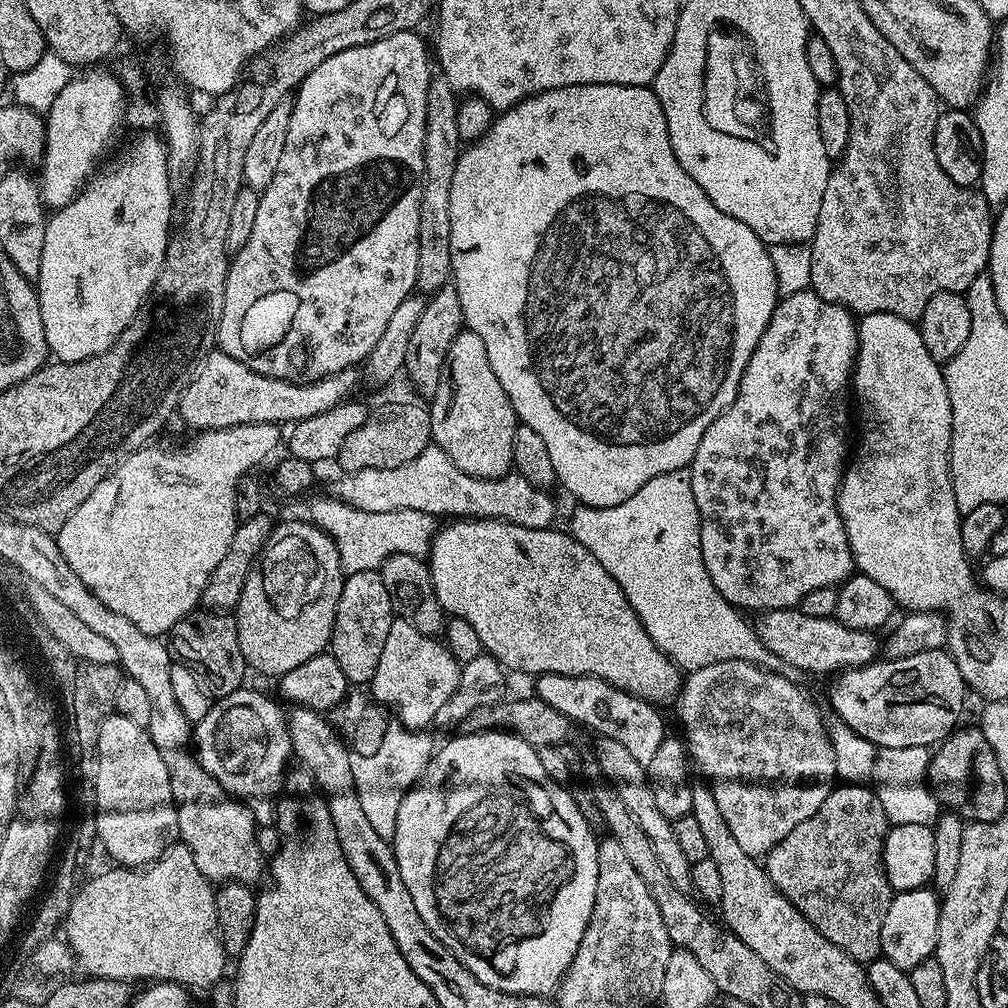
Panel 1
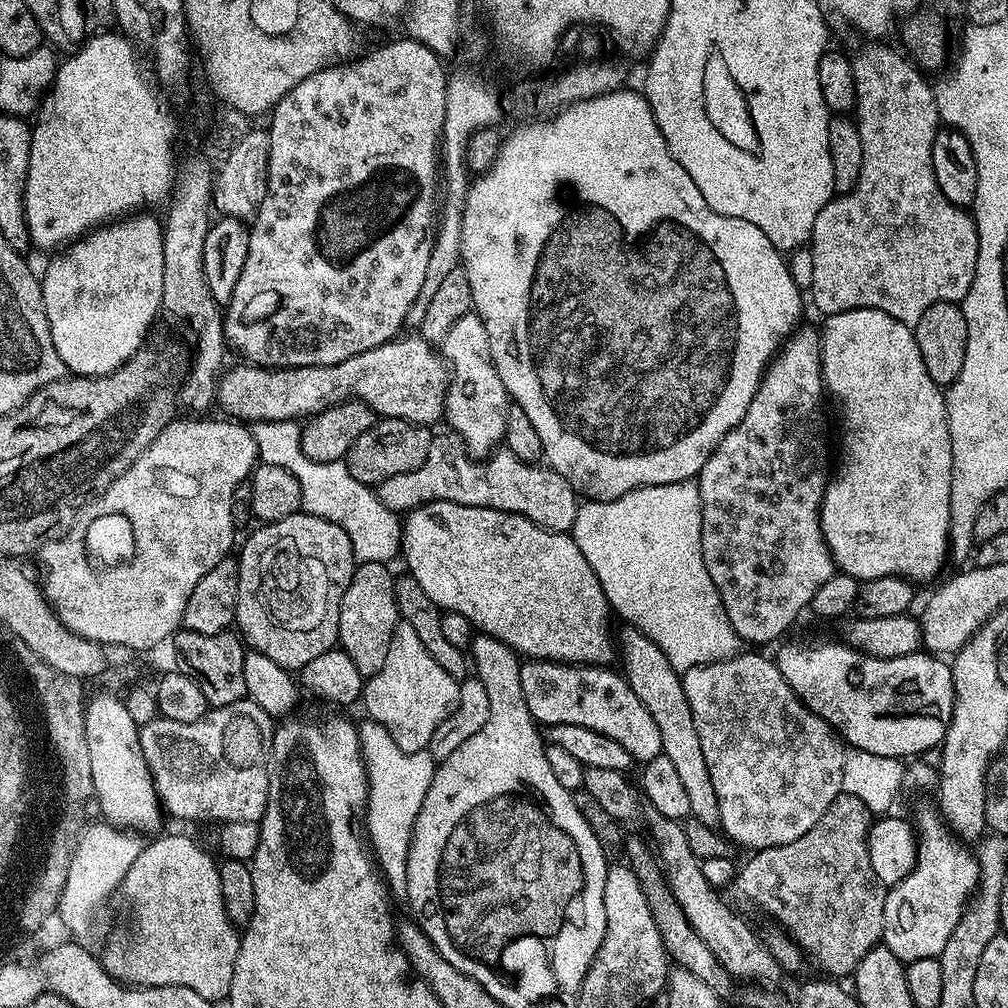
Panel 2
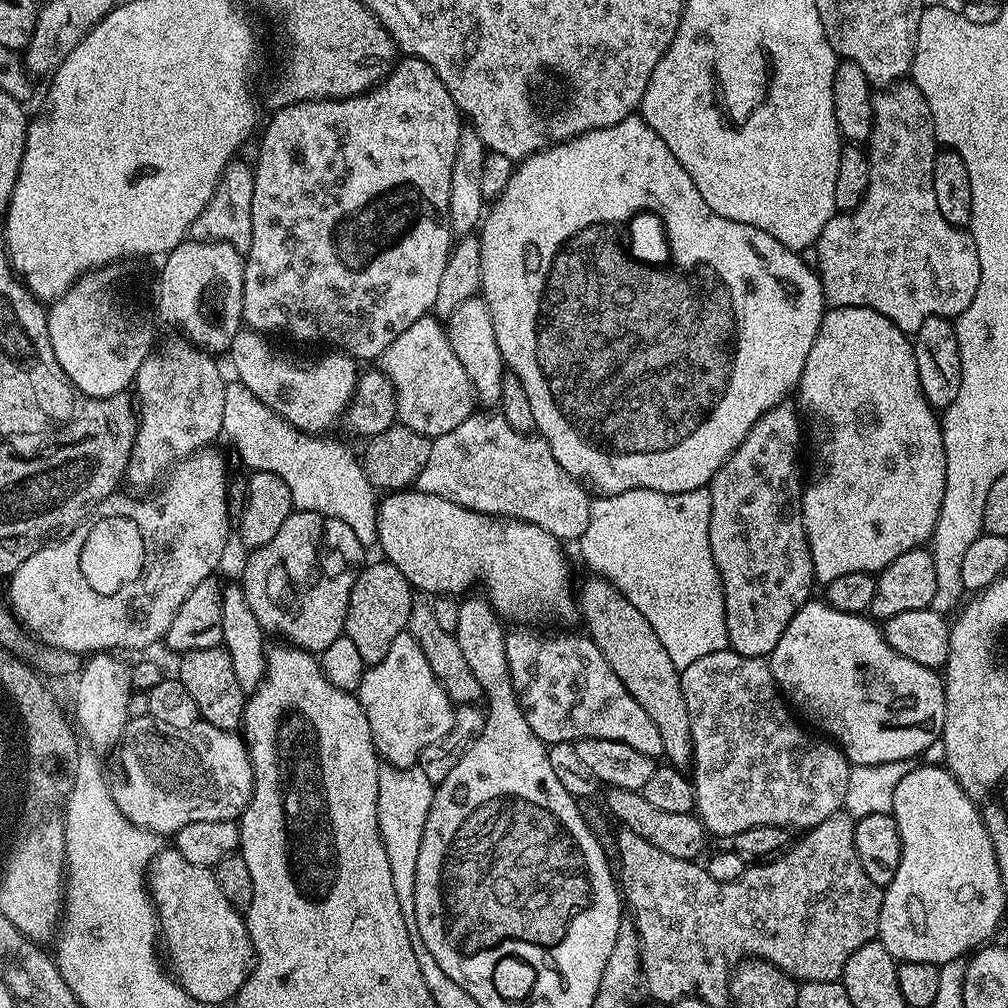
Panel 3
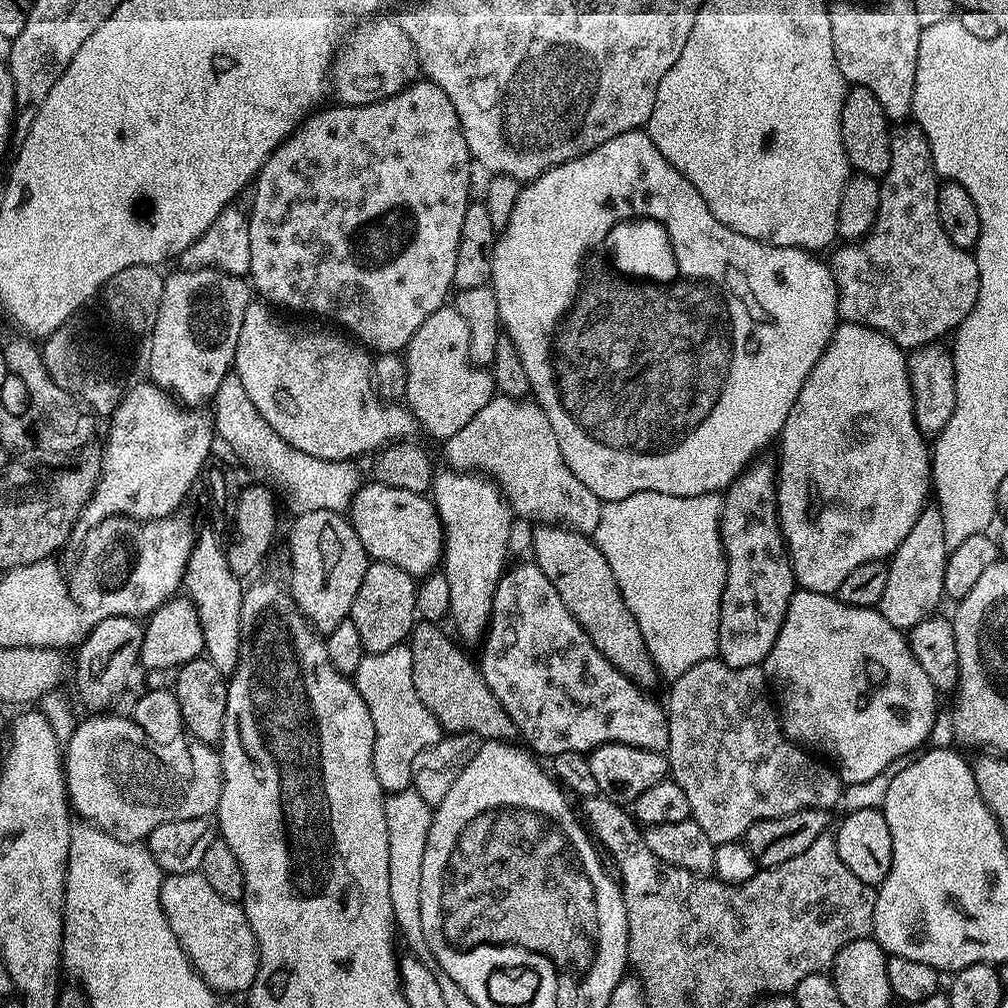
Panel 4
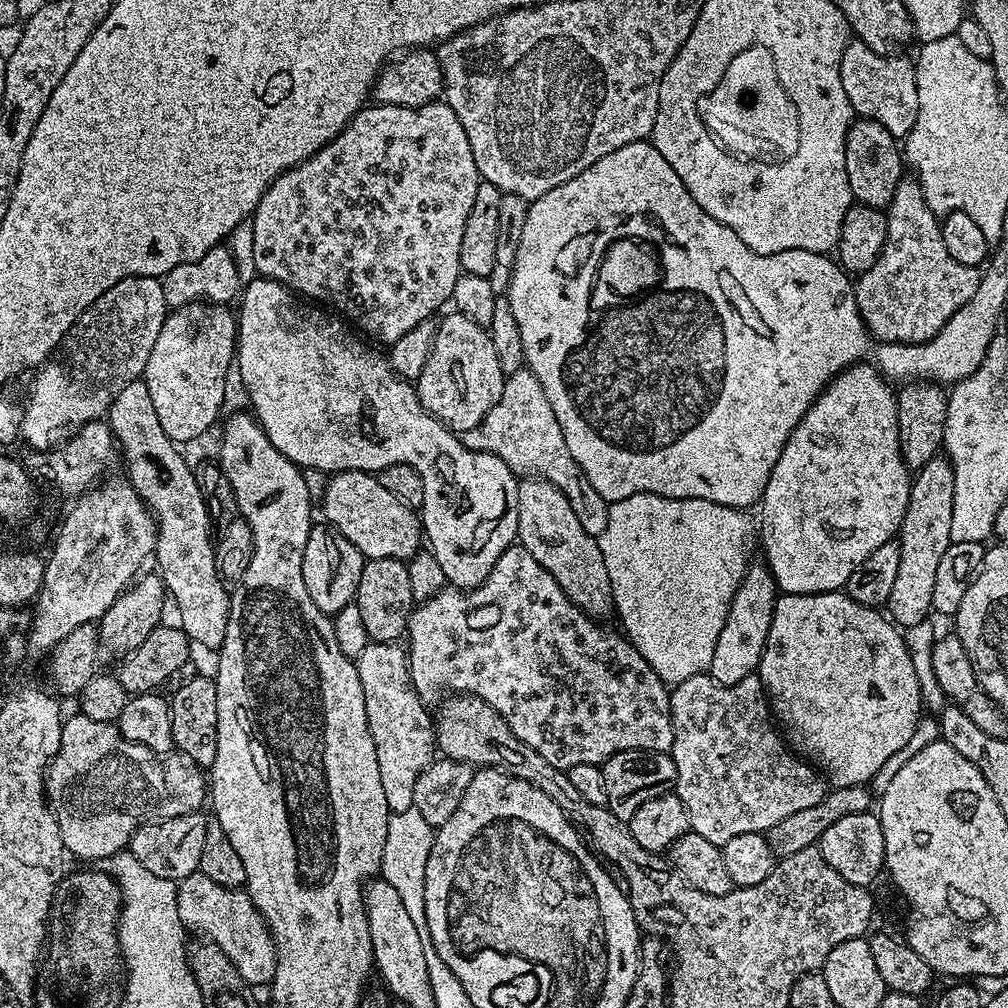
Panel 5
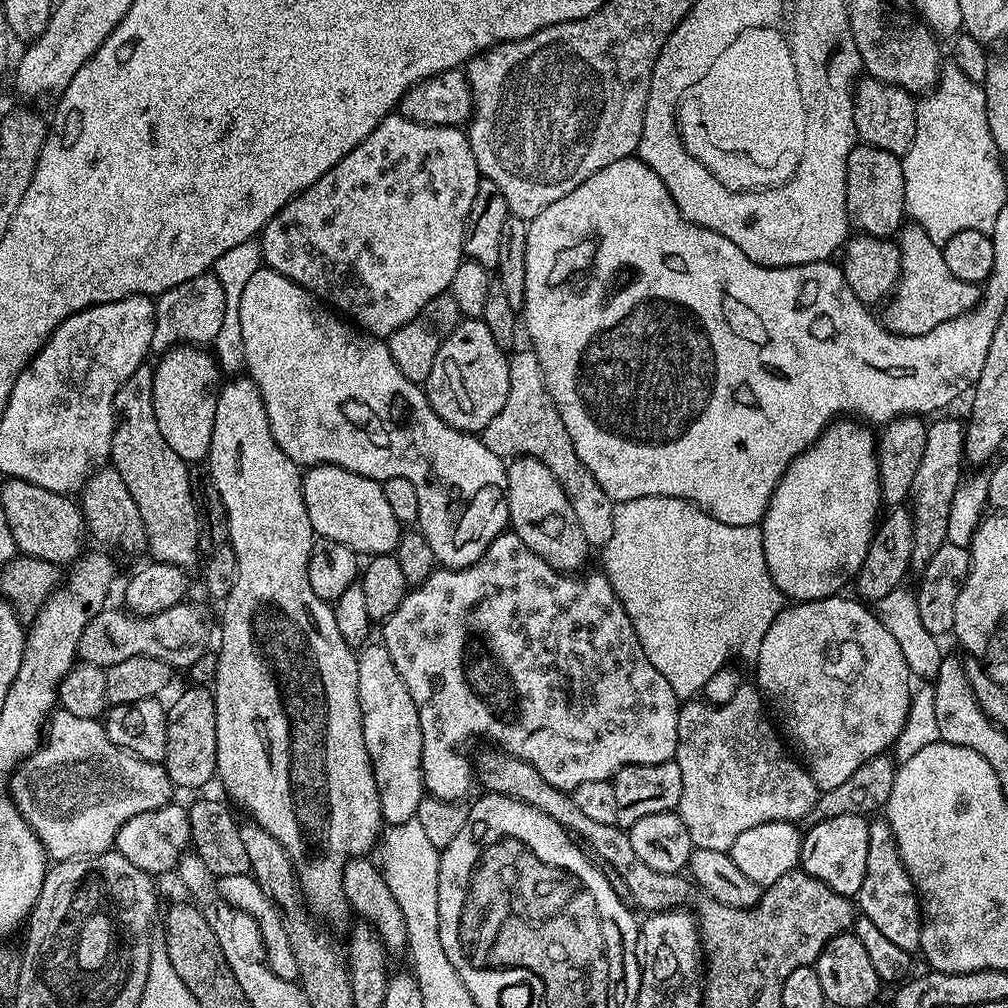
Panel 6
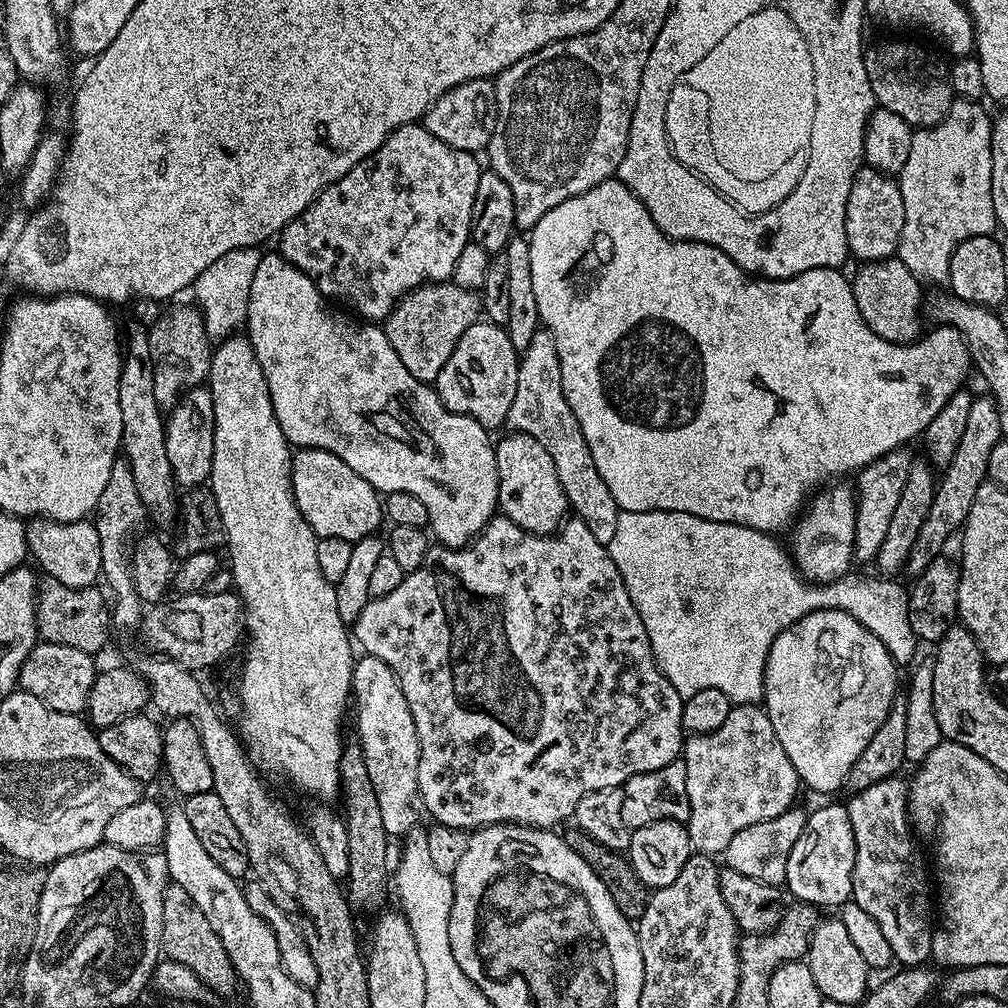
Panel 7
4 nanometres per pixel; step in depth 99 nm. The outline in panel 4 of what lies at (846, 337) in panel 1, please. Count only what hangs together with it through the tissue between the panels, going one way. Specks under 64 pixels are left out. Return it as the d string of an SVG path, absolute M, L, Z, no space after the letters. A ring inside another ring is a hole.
M757 458L740 473L740 477L733 484L728 485L723 493L722 514L720 515L720 541L724 547L724 557L726 558L726 582L722 590L722 602L720 603L720 617L718 618L718 646L716 651L719 659L724 661L726 666L731 668L745 668L746 666L763 665L765 658L770 654L770 650L774 650L774 642L778 638L778 634L782 630L782 622L786 618L786 610L790 598L798 590L796 575L792 569L792 563L788 557L788 549L784 546L784 535L780 529L780 519L776 513L776 470L777 465L772 464L765 458Z

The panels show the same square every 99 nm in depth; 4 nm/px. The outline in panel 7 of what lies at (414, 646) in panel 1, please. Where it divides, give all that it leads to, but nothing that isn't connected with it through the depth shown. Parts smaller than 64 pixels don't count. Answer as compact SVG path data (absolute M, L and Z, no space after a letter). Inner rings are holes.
M367 654L361 657L352 665L356 732L360 735L358 743L366 758L366 770L370 770L370 782L374 782L374 794L378 794L382 826L386 826L389 837L403 838L410 829L417 827L419 820L416 819L422 816L418 790L418 730L394 670L390 670L382 658Z

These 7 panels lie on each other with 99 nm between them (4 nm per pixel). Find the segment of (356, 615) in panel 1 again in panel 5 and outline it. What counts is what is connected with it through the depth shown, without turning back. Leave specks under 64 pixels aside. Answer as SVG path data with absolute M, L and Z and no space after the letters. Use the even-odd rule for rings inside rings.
M394 558L365 559L354 603L362 613L362 626L366 626L366 634L371 643L397 643L408 631L408 619L414 607L407 563Z

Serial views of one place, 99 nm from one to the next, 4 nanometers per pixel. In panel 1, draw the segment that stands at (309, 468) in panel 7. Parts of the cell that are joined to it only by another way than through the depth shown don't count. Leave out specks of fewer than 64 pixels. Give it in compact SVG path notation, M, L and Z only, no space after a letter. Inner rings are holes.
M456 518L439 529L432 538L432 550L426 557L426 563L432 575L434 594L438 602L444 607L448 616L461 616L474 626L478 638L482 638L482 646L485 653L500 661L505 669L517 668L520 672L532 672L531 674L543 674L553 672L554 674L566 674L567 676L593 676L602 678L618 690L626 690L638 698L648 701L649 704L664 706L667 700L675 701L679 697L682 687L682 672L676 667L674 661L659 648L650 638L650 634L642 626L638 614L630 606L622 586L618 586L616 579L609 574L606 566L586 550L586 546L573 538L567 531L556 532L552 528L527 528L517 524L508 524L505 520L485 520L483 518Z

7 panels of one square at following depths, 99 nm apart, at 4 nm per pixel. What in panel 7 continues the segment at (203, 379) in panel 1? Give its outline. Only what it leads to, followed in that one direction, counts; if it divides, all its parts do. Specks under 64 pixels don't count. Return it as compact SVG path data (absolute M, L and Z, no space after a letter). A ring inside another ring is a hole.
M477 322L458 338L458 346L454 346L454 354L446 358L446 366L442 366L434 387L451 412L474 418L483 428L495 430L510 414L514 390L518 390L519 365L520 356L514 342L510 342L507 327Z

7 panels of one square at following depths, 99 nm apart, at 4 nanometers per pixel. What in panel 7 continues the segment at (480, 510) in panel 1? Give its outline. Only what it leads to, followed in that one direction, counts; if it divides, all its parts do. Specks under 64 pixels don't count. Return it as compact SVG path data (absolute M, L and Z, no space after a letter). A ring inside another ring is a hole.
M546 330L536 332L534 338L530 338L530 346L522 350L518 390L514 390L514 403L506 424L511 431L538 438L538 443L550 454L571 511L586 522L590 534L594 534L598 542L607 546L614 539L621 511L610 490L606 490L606 482L602 482L602 474L598 474L598 466L594 466L594 458L590 458L590 446L586 446L586 438L582 438L582 426L578 426L578 418L574 418L574 410L570 410L570 402L566 402L558 350L554 338Z

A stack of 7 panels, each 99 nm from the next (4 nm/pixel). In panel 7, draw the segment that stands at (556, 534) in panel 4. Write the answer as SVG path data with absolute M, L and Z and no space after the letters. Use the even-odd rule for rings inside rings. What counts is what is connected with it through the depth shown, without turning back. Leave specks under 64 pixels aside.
M509 431L507 435L494 444L498 505L502 506L502 515L530 534L551 536L560 531L562 521L569 515L570 505L560 488L560 479L552 467L550 454L538 443L538 438L530 438L530 434Z

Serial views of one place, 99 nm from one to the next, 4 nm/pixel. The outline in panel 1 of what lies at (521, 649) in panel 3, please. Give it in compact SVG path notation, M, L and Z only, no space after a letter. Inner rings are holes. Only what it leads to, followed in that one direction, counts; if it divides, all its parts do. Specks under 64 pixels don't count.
M546 672L535 677L535 699L546 702L546 706L554 706L558 714L566 714L573 725L589 728L597 737L614 738L638 763L648 765L658 746L662 746L666 735L664 720L660 717L661 709L657 705L630 694L626 690L618 690L610 682L593 676L567 676Z

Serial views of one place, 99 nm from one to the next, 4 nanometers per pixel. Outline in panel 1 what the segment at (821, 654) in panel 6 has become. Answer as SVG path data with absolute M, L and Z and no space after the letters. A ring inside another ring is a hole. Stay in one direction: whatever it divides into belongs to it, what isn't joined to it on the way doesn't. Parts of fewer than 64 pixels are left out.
M926 650L897 660L884 658L862 668L844 670L835 680L836 685L828 692L832 699L831 711L839 717L840 722L845 723L856 735L868 739L877 749L939 745L940 741L952 735L958 724L956 719L964 708L964 679L954 658L944 650Z

